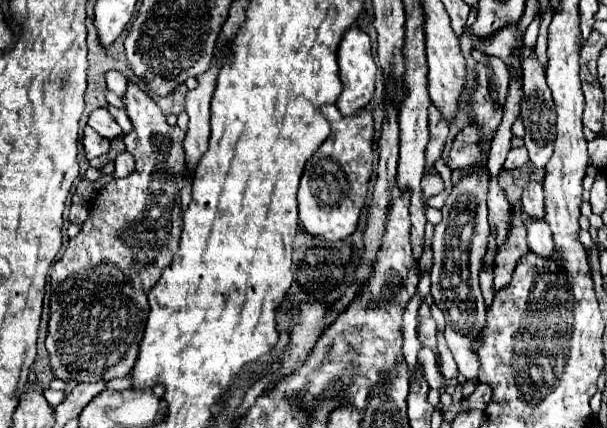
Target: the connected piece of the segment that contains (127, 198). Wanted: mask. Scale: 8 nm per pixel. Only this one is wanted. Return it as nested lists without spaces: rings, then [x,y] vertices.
[[[128,79],[128,87],[126,87],[126,93],[122,97],[122,103],[124,103],[124,109],[128,113],[128,119],[132,121],[132,131],[124,137],[124,141],[128,141],[128,151],[134,155],[134,161],[136,161],[136,169],[130,177],[126,179],[112,179],[110,183],[106,183],[96,201],[90,205],[90,217],[88,221],[82,225],[80,233],[76,237],[70,239],[68,247],[66,247],[66,253],[62,255],[62,259],[56,261],[54,269],[52,269],[52,281],[50,281],[50,323],[48,323],[48,337],[46,337],[46,349],[50,353],[50,363],[52,363],[52,371],[56,373],[58,379],[64,379],[64,381],[78,381],[78,383],[94,383],[94,381],[110,381],[110,379],[116,379],[116,377],[128,377],[136,359],[138,359],[138,347],[140,347],[140,341],[142,341],[142,335],[144,335],[144,327],[146,327],[146,319],[148,319],[148,313],[150,313],[150,305],[148,305],[148,291],[154,287],[154,283],[160,279],[162,275],[162,269],[170,265],[176,249],[178,249],[178,243],[180,243],[180,231],[182,231],[182,219],[180,219],[180,191],[182,191],[182,179],[184,179],[184,147],[182,147],[182,141],[184,141],[184,131],[176,125],[168,125],[166,123],[166,115],[162,113],[162,109],[152,101],[152,97],[134,81]]]

